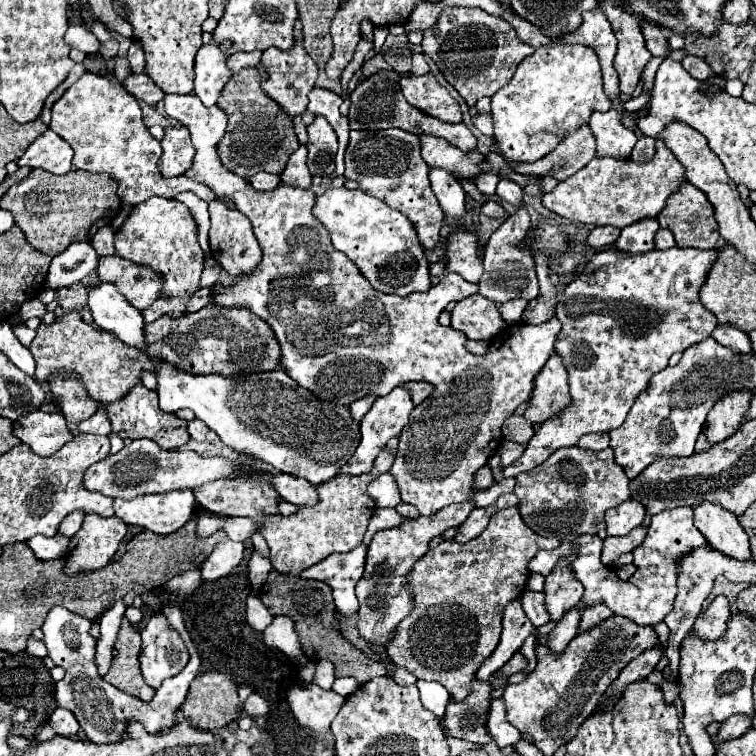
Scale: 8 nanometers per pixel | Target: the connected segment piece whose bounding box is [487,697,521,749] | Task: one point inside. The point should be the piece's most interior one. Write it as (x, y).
(504, 734)

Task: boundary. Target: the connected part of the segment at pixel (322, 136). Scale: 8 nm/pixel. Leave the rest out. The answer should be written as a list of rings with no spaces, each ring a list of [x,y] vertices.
[[[315,117],[307,127],[307,167],[311,175],[329,177],[335,171],[335,153],[337,153],[337,135],[325,117]]]

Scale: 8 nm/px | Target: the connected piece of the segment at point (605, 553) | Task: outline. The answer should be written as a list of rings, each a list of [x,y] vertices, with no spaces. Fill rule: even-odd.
[[[639,525],[637,529],[633,529],[633,531],[631,531],[629,535],[625,535],[625,537],[607,537],[607,539],[603,541],[603,549],[601,549],[601,563],[603,563],[605,567],[613,569],[615,561],[617,561],[623,553],[633,551],[633,549],[639,545],[639,541],[645,539],[645,535],[647,535],[647,527]]]

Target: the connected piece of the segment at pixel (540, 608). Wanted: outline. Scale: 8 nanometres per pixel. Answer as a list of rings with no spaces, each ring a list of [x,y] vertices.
[[[525,591],[523,593],[523,609],[525,609],[525,613],[531,619],[535,629],[549,623],[549,613],[545,609],[545,593]]]

